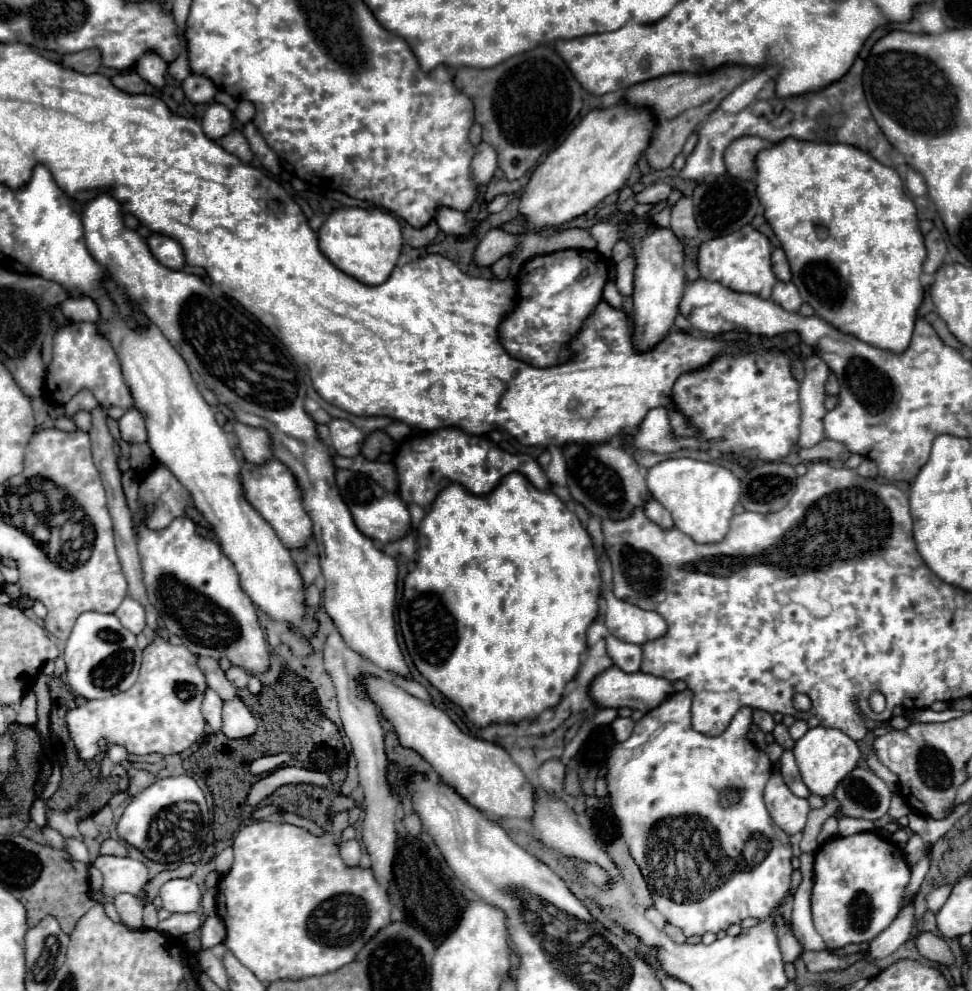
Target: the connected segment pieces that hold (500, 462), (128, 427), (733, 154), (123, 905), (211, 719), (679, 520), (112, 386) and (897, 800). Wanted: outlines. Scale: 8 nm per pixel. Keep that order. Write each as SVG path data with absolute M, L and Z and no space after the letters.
M439 429L429 435L407 437L395 455L395 469L399 475L399 497L405 503L417 503L421 507L429 507L435 495L451 483L459 483L475 495L485 495L493 491L501 477L513 471L521 471L537 489L549 489L551 483L531 455L509 455L489 439L467 435L459 429Z
M129 409L119 419L119 431L121 431L121 439L127 441L127 443L143 443L147 439L143 415L135 409Z
M739 137L725 149L725 167L727 173L737 179L755 179L755 155L771 147L769 141L759 137Z
M121 893L113 899L117 913L121 917L121 923L127 925L129 929L141 929L143 927L143 907L139 905L135 895Z
M207 687L205 699L203 699L203 717L213 731L221 729L221 707L223 707L221 697L211 687Z
M679 457L657 463L647 471L647 487L651 495L665 505L679 531L685 531L695 543L719 543L733 517L733 509L741 497L739 479L719 463Z
M69 323L53 337L53 361L47 371L45 395L49 397L49 401L65 405L81 389L89 389L105 409L129 409L133 405L131 391L123 381L117 355L111 349L109 341L97 333L97 327L93 323Z
M895 795L895 797L893 797L893 801L891 801L891 807L889 807L889 817L891 817L893 821L897 821L899 817L903 817L903 815L907 815L907 813L909 813L907 803L903 801L903 797Z

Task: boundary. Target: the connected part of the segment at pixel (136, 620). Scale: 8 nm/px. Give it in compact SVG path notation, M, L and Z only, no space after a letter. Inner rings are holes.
M125 599L117 607L115 615L117 615L117 619L121 619L123 627L127 627L129 631L133 631L135 635L139 635L145 629L145 609L135 599Z

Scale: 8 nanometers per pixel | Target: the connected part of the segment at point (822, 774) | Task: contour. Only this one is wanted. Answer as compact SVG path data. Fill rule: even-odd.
M813 727L809 729L799 741L795 741L793 747L793 755L797 761L797 767L801 771L801 779L803 783L809 787L811 793L815 795L833 795L837 783L851 771L857 767L859 763L859 747L853 739L849 739L843 731L839 729L831 729L831 727Z

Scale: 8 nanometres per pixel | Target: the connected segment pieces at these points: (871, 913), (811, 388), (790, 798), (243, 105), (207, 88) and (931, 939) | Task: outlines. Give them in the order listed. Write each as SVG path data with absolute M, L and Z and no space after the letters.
M879 833L839 835L823 843L815 853L815 885L811 909L817 933L829 949L841 949L849 943L869 943L897 917L905 887L909 885L909 865L901 847L891 845Z
M811 355L805 361L805 379L799 389L801 401L801 437L799 447L813 447L823 435L823 417L827 413L825 401L825 381L829 375L829 367L817 355Z
M775 771L771 775L771 779L767 781L765 805L767 805L767 811L773 817L773 821L787 835L803 831L805 821L807 821L807 813L811 811L809 801L793 795L789 791L789 787L785 785L785 781L783 781L779 771Z
M241 101L239 107L237 107L237 111L235 111L237 121L239 121L239 123L247 123L247 121L253 119L253 115L255 115L253 103L251 103L251 101Z
M189 75L183 83L181 83L181 87L183 87L183 93L185 93L185 97L191 101L191 103L209 103L213 97L215 97L215 93L217 93L217 89L215 89L215 85L211 83L211 79L207 79L207 77L201 77L201 75Z
M923 933L917 939L917 949L923 957L927 957L929 961L937 961L941 965L955 965L955 957L951 947L947 945L945 939L939 939L933 933Z

